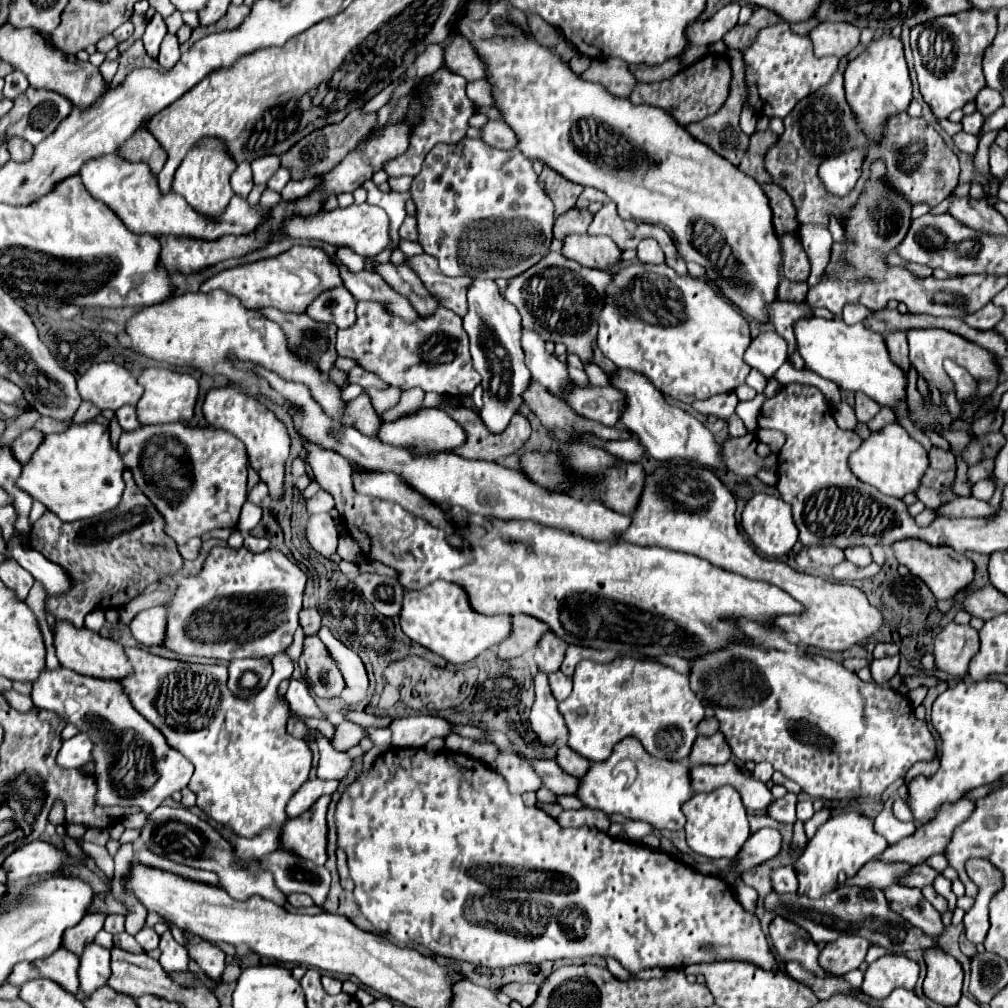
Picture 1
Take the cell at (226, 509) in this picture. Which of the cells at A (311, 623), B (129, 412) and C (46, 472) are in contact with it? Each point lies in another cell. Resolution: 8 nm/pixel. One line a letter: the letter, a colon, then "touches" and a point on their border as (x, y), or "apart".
A: apart
B: touches (133, 430)
C: touches (121, 457)

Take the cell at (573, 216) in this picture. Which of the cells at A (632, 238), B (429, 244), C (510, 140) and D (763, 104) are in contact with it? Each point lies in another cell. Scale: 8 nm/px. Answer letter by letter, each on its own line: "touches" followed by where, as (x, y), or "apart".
A: touches (590, 223)
B: touches (553, 227)
C: apart
D: apart

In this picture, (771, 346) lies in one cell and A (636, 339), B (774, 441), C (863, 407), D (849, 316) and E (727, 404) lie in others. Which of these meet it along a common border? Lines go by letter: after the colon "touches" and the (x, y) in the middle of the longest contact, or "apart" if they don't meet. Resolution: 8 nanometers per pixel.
A: touches (745, 352)
B: apart
C: apart
D: apart
E: apart

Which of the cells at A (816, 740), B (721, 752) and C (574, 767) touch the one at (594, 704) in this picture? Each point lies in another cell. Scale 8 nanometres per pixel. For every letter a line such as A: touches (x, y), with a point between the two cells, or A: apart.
A: touches (694, 691)
B: touches (691, 747)
C: touches (578, 753)

